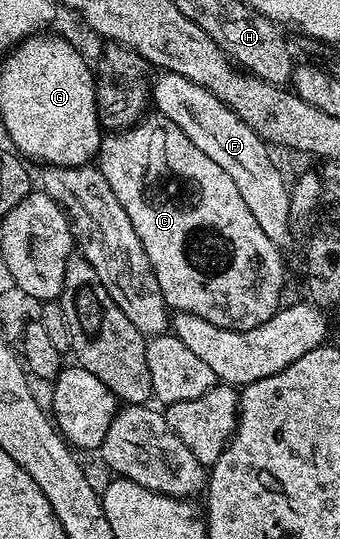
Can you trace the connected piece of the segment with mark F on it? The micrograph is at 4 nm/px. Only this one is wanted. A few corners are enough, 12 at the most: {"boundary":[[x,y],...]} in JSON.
{"boundary":[[158,74],[149,97],[237,186],[280,249],[290,186],[268,142],[217,95]]}

